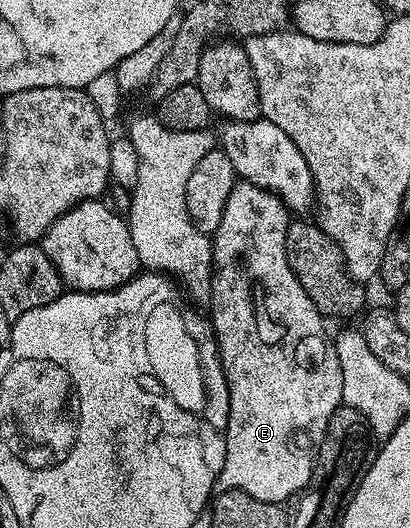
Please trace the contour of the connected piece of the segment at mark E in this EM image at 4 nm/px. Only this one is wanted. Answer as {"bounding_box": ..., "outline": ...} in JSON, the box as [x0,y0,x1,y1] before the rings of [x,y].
{"bounding_box":[210,180,342,505],"outline":[[[240,180],[226,198],[226,210],[222,210],[222,222],[218,222],[218,230],[211,233],[212,241],[212,298],[210,323],[216,334],[216,347],[220,365],[224,367],[224,377],[228,383],[228,429],[226,430],[226,462],[222,462],[222,470],[216,475],[215,491],[245,492],[250,498],[258,498],[258,502],[270,502],[283,505],[292,495],[303,493],[312,481],[312,471],[316,468],[316,453],[326,434],[326,426],[336,408],[342,404],[342,366],[338,366],[338,354],[335,343],[330,339],[330,332],[324,329],[325,317],[310,302],[310,294],[302,290],[302,282],[294,274],[288,261],[288,226],[290,213],[275,192],[268,192],[248,180]]]}

